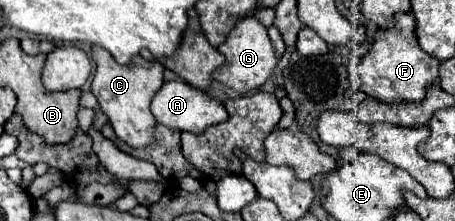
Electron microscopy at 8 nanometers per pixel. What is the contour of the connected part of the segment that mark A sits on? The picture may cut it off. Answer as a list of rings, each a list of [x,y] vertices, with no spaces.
[[[166,81],[160,87],[160,91],[154,95],[150,109],[152,109],[152,113],[156,113],[158,123],[178,129],[178,131],[190,131],[190,133],[202,133],[206,127],[228,119],[228,113],[218,99],[214,99],[212,95],[208,95],[184,81]]]

